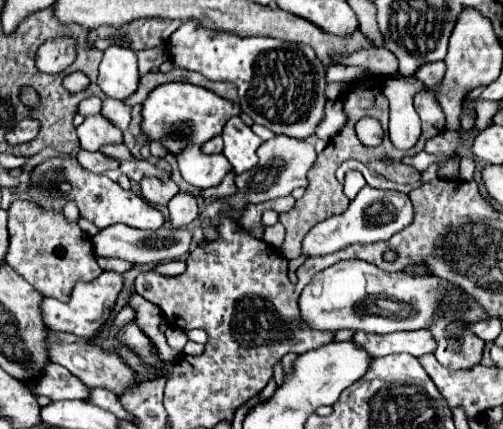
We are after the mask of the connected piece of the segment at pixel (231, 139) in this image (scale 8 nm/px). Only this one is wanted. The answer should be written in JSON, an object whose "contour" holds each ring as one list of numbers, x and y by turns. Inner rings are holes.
{"contour":[[231,117,221,133,225,141,223,155,233,165,233,171,239,175,257,165,257,147,263,143,251,127,247,127,239,117]]}

